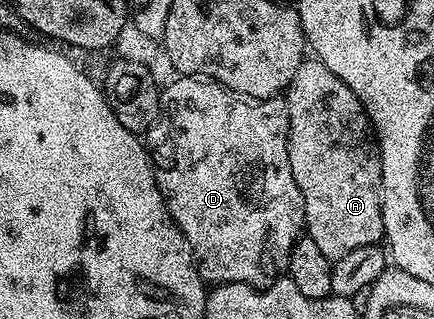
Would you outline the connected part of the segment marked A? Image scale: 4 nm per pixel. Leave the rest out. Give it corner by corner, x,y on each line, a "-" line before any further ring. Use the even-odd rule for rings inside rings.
305,59
300,62
298,71
294,71
294,79
288,84
286,90
286,100
288,102
288,118
290,127
288,128
288,154
290,155
290,171
294,175
294,183
298,183
298,191
302,191
304,200
304,227
306,235
318,243
318,248
322,250
322,255
326,255
333,263
341,257
350,255
350,251
358,251
358,247
367,245
380,245
384,241
384,220
382,219
382,163
380,162
380,147
376,144
376,135
372,127
372,122
368,119
358,95
330,71
319,59

